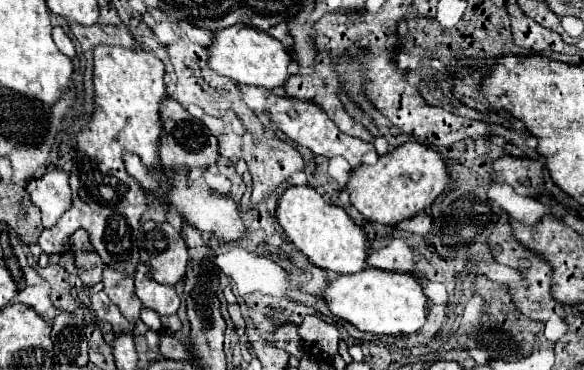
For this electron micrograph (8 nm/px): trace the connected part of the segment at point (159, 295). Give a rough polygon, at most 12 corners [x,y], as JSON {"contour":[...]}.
{"contour":[[142,261],[134,273],[136,295],[158,315],[176,313],[174,287],[156,283]]}

